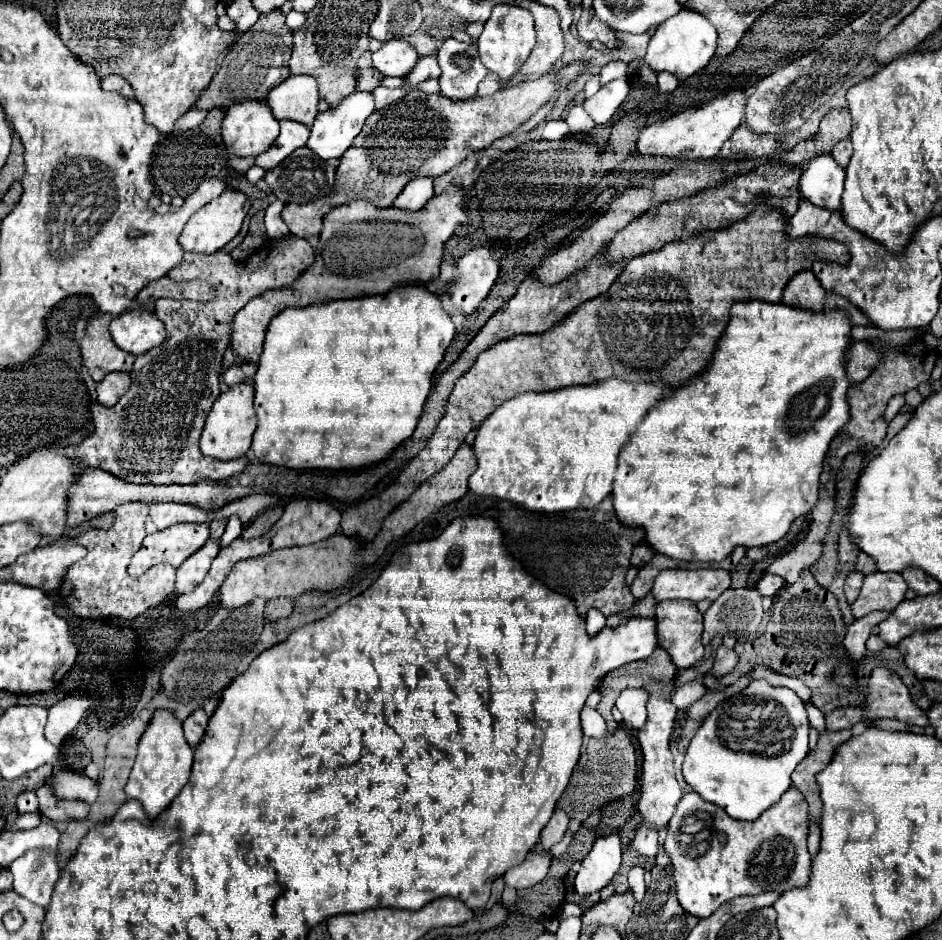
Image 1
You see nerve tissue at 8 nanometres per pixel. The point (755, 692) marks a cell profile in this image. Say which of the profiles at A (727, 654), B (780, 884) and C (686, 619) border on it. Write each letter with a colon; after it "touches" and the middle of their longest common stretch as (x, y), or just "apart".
A: apart
B: touches (734, 818)
C: apart

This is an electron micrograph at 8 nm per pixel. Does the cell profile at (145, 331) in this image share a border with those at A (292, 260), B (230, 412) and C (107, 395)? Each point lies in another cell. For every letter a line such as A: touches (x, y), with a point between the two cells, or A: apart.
A: touches (165, 330)
B: apart
C: apart

